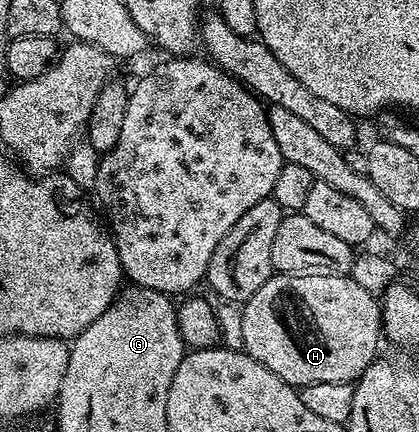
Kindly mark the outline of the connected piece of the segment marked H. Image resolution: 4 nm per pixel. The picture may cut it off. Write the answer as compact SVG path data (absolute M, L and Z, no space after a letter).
M276 273L243 304L242 341L247 355L266 365L270 373L278 373L291 387L299 389L326 381L355 384L361 373L378 358L376 350L382 344L382 303L347 275Z

